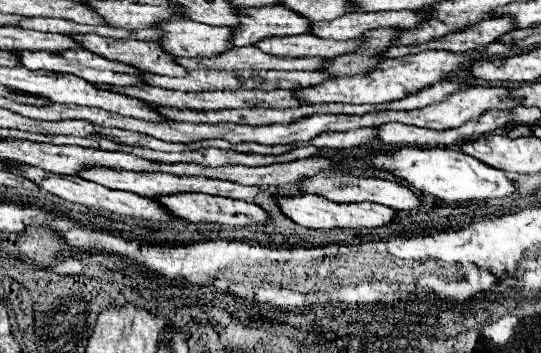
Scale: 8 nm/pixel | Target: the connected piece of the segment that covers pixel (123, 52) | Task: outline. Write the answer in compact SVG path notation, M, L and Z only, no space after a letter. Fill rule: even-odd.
M70 35L70 37L74 37L86 51L92 51L94 55L132 65L140 71L168 77L184 77L188 73L184 67L178 67L172 61L172 55L160 51L160 47L150 41L110 39L100 35Z

